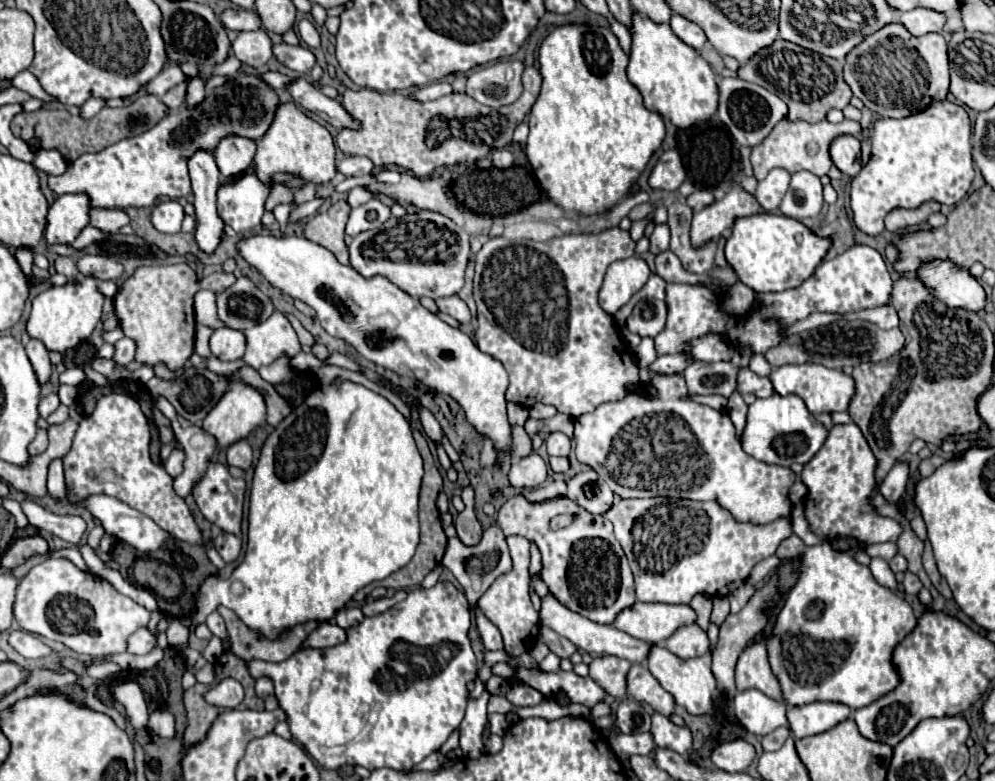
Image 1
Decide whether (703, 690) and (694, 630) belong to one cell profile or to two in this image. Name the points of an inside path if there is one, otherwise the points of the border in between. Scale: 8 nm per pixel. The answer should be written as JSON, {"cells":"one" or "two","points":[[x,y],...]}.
{"cells":"two","points":[[663,645],[674,656],[682,660],[702,657],[711,649]]}

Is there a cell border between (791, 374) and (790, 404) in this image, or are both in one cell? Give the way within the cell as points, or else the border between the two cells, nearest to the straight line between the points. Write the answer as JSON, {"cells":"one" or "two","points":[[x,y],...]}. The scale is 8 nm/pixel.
{"cells":"two","points":[[776,392],[782,396],[797,394],[805,402],[807,409],[815,416]]}

